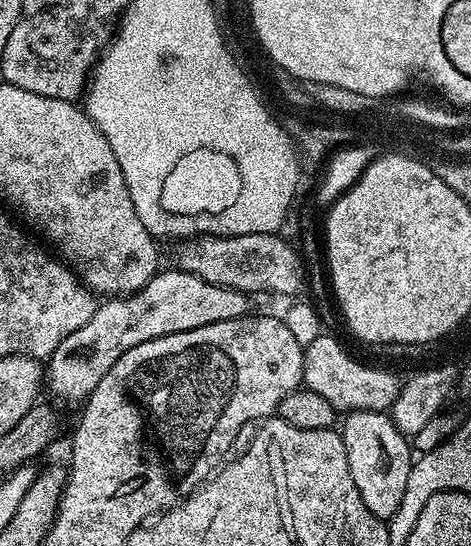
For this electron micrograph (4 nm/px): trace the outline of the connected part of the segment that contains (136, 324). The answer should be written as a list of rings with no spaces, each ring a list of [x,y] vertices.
[[[157,270],[155,277],[146,281],[133,295],[105,298],[97,306],[94,317],[90,317],[82,329],[74,329],[74,333],[70,333],[70,337],[66,337],[62,345],[58,345],[58,349],[48,356],[47,394],[49,391],[64,403],[83,404],[98,381],[110,373],[114,361],[118,361],[122,353],[134,349],[134,345],[142,345],[142,341],[154,341],[170,333],[214,325],[214,321],[240,319],[249,314],[249,296],[245,292],[210,285],[210,281],[202,281],[202,277],[188,271],[171,270]]]

